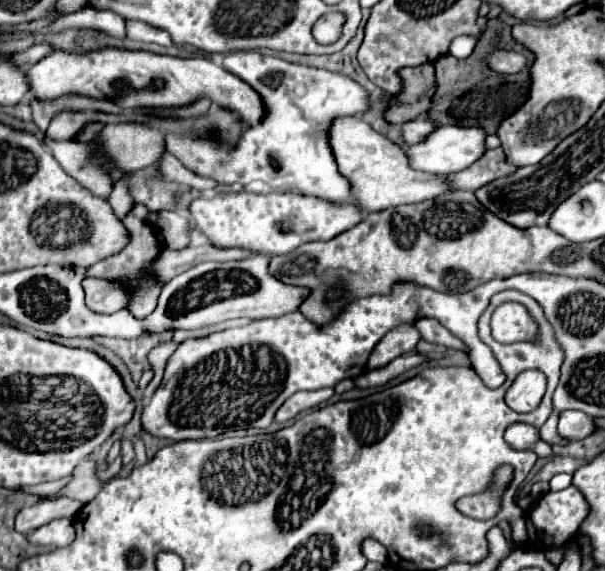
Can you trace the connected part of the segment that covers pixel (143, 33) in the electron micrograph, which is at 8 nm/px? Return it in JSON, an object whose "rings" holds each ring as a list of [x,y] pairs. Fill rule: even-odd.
{"rings":[[[125,21],[125,27],[127,27],[127,37],[129,39],[137,39],[137,41],[145,41],[145,43],[159,43],[159,45],[165,45],[165,47],[173,45],[167,31],[151,27],[149,23]]]}

